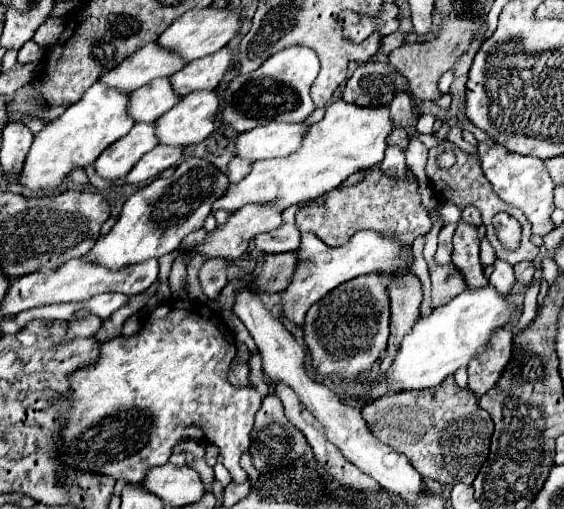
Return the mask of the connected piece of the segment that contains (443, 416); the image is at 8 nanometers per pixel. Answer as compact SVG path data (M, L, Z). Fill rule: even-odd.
M447 377L433 389L385 395L365 407L361 415L369 431L379 437L381 443L407 455L423 477L445 485L471 485L477 477L479 459L485 459L489 453L493 421L489 413L483 415L477 395L469 387L459 387L453 377Z

